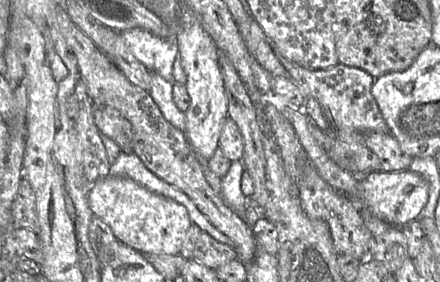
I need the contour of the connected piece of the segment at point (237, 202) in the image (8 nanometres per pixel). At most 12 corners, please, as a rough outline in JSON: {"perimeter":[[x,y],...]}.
{"perimeter":[[233,161],[223,178],[209,175],[212,190],[243,219],[246,197],[244,169]]}

